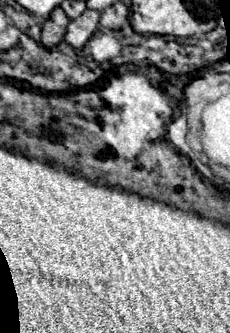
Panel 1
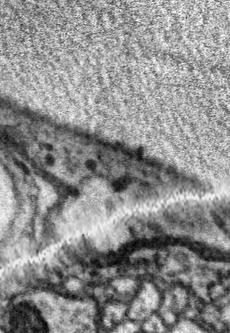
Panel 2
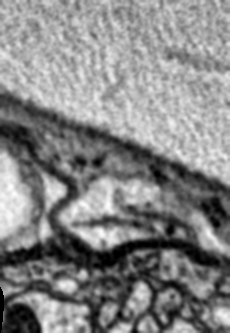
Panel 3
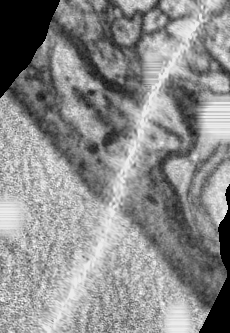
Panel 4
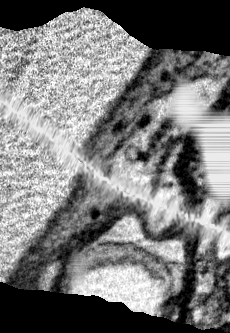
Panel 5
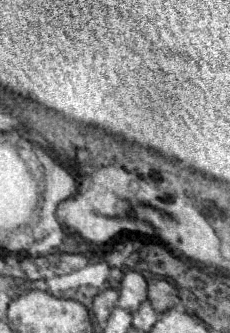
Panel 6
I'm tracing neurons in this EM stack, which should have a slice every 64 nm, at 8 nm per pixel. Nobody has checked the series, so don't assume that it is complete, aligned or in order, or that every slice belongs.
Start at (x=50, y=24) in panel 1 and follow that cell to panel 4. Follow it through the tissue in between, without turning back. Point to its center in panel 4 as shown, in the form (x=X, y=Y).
(x=125, y=31)

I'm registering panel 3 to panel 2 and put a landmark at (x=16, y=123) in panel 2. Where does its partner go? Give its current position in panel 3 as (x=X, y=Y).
(x=22, y=121)

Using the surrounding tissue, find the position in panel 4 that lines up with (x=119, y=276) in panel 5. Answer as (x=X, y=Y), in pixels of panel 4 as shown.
(x=220, y=191)

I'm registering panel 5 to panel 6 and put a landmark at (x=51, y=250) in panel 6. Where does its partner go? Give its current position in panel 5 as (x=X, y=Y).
(x=189, y=249)

